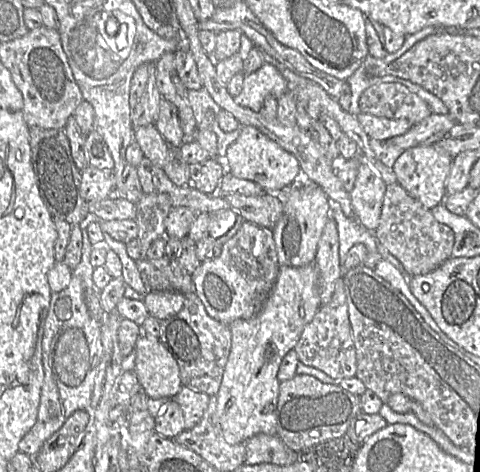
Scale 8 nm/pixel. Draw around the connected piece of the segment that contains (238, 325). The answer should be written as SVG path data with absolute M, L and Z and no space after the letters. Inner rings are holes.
M314 263L302 267L280 266L260 312L250 319L236 319L229 324L231 350L216 394L217 414L227 443L245 443L259 433L277 435L279 366L320 307L319 276Z

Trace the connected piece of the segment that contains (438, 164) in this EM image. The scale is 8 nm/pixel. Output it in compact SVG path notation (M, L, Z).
M435 145L418 146L403 152L393 166L397 183L414 199L419 201L426 209L444 204L446 198L445 184L451 171L453 158L443 149L437 149Z

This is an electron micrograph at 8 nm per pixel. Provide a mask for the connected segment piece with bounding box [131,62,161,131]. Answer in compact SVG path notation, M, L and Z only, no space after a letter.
M148 63L149 78L146 89L131 113L131 123L134 131L138 127L155 124L158 116L161 95L156 84L156 63Z

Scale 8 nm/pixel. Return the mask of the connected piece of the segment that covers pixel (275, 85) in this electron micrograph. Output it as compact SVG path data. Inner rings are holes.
M264 63L260 69L245 75L243 89L234 102L253 112L260 112L265 98L269 95L277 99L287 90L288 81L273 63Z

